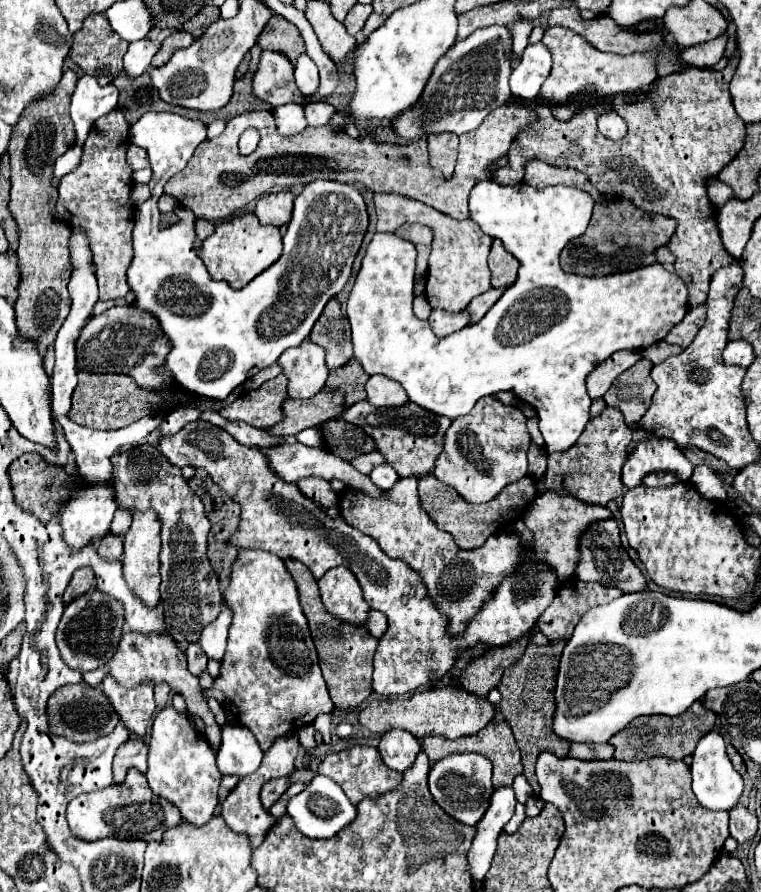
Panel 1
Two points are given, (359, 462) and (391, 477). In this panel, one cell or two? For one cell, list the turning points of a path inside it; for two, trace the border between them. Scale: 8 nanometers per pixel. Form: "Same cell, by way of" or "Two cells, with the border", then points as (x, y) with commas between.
Two cells, with the border (370, 476), (370, 473), (372, 472), (372, 469), (374, 469), (374, 467), (380, 466), (382, 463), (386, 463)

